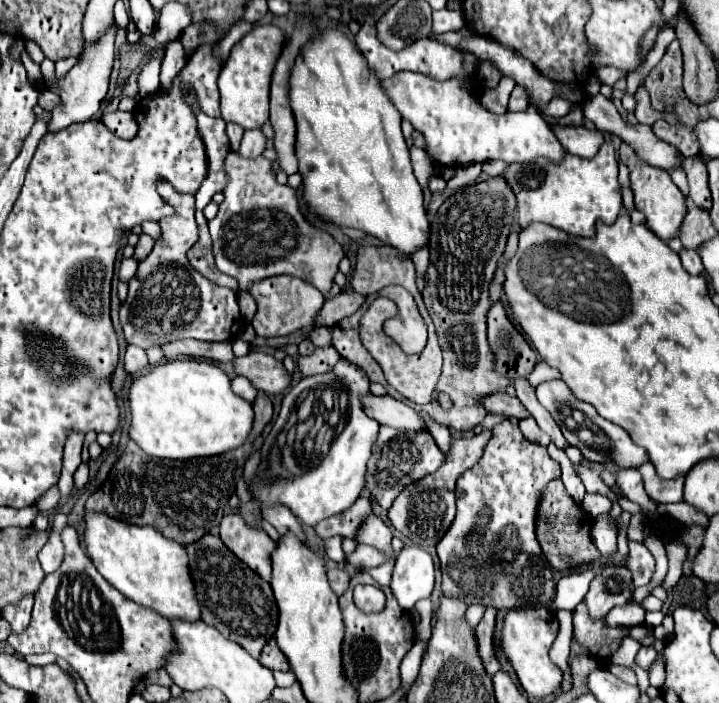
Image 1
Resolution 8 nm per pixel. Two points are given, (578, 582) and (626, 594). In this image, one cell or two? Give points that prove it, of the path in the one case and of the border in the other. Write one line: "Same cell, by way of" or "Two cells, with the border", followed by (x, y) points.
Two cells, with the border (583, 603), (584, 596), (588, 593), (589, 583), (595, 577), (597, 577), (597, 575), (601, 574), (605, 570), (605, 567)

